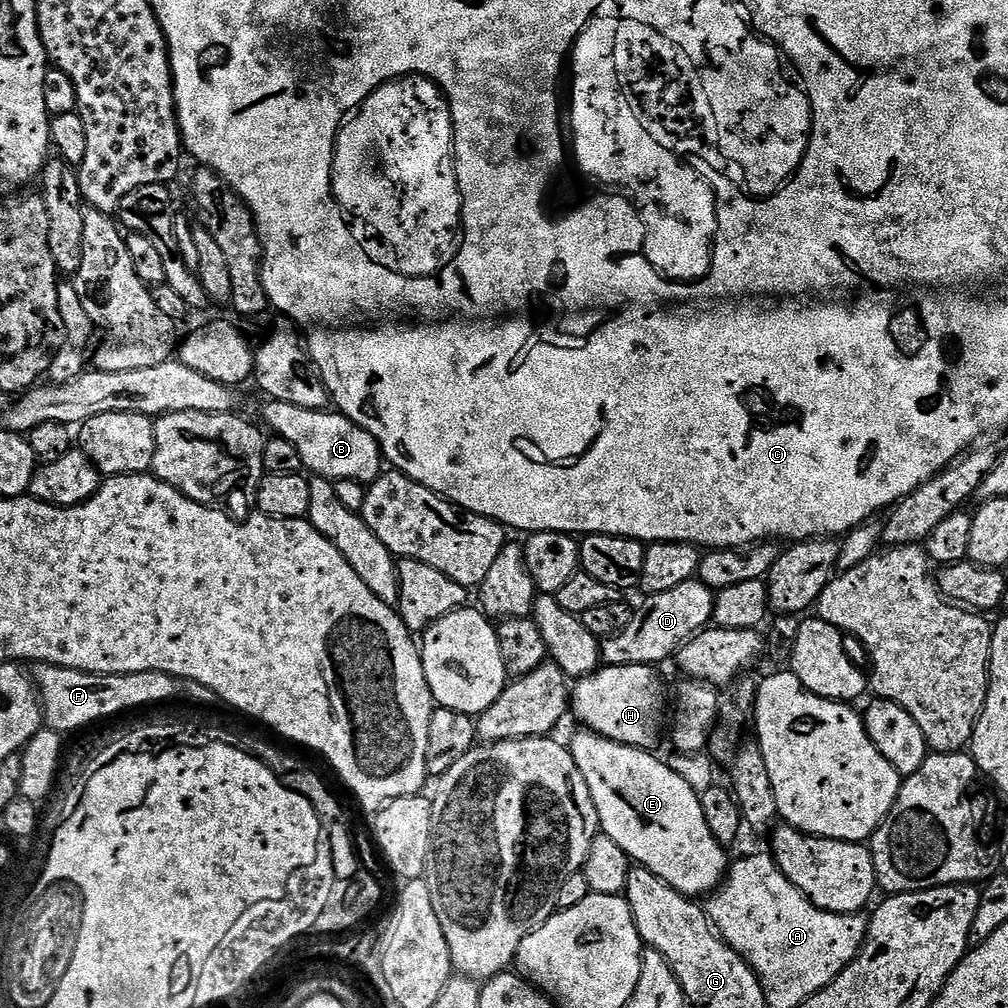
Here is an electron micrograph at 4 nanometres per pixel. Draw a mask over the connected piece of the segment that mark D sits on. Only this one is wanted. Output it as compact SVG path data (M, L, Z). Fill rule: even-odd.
M693 578L666 590L666 594L644 596L641 608L637 607L630 618L630 626L616 636L609 636L601 643L600 654L605 665L630 666L651 664L660 666L663 660L671 661L680 647L697 632L703 632L713 623L712 611L716 592L699 579Z

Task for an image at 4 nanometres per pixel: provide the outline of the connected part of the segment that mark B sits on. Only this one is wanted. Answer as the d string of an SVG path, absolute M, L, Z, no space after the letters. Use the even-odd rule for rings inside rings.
M268 400L265 403L264 420L277 436L286 438L302 454L302 462L309 473L325 476L327 480L357 480L365 486L377 480L386 461L380 451L380 443L369 432L362 430L350 418L336 410L315 412L290 402Z

